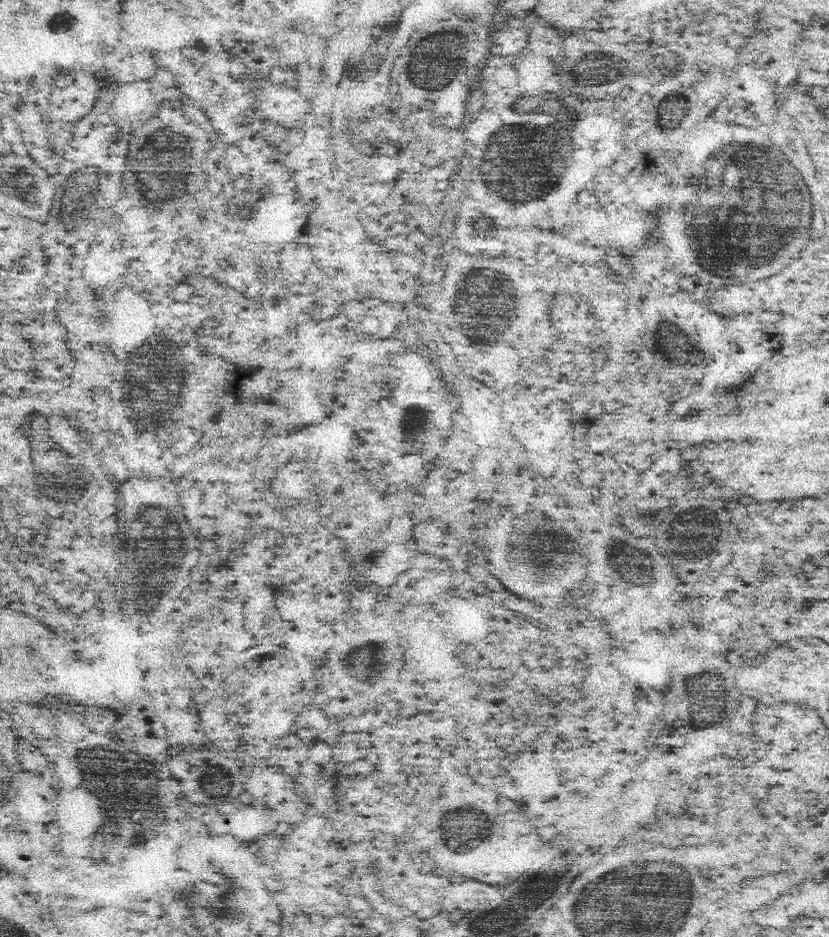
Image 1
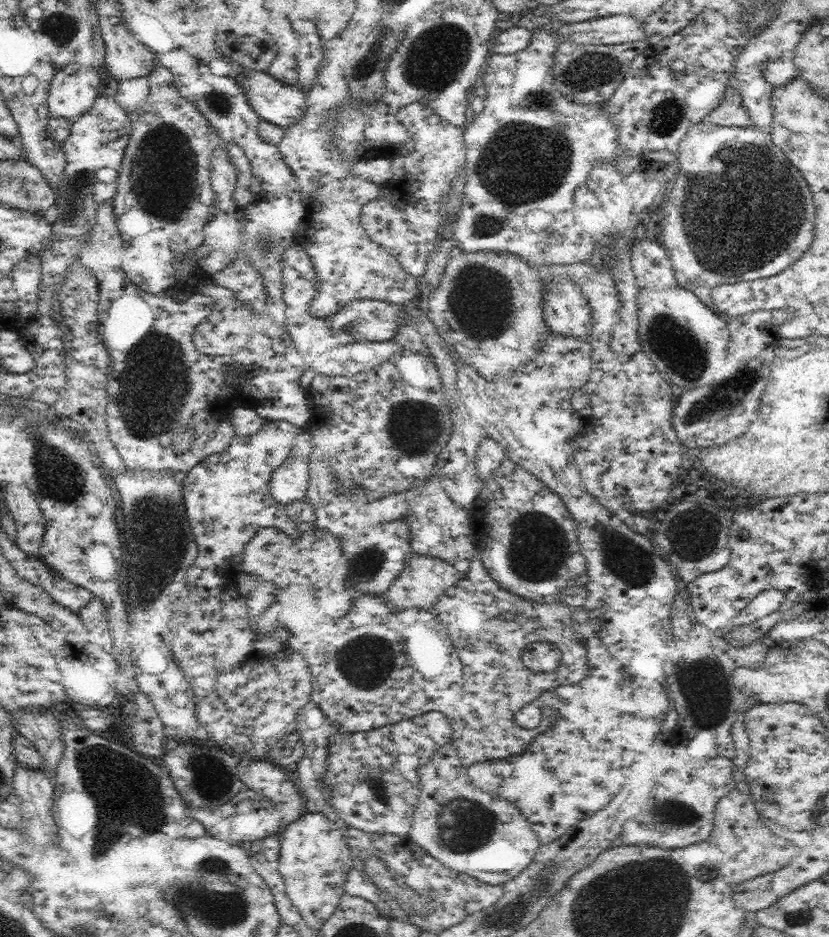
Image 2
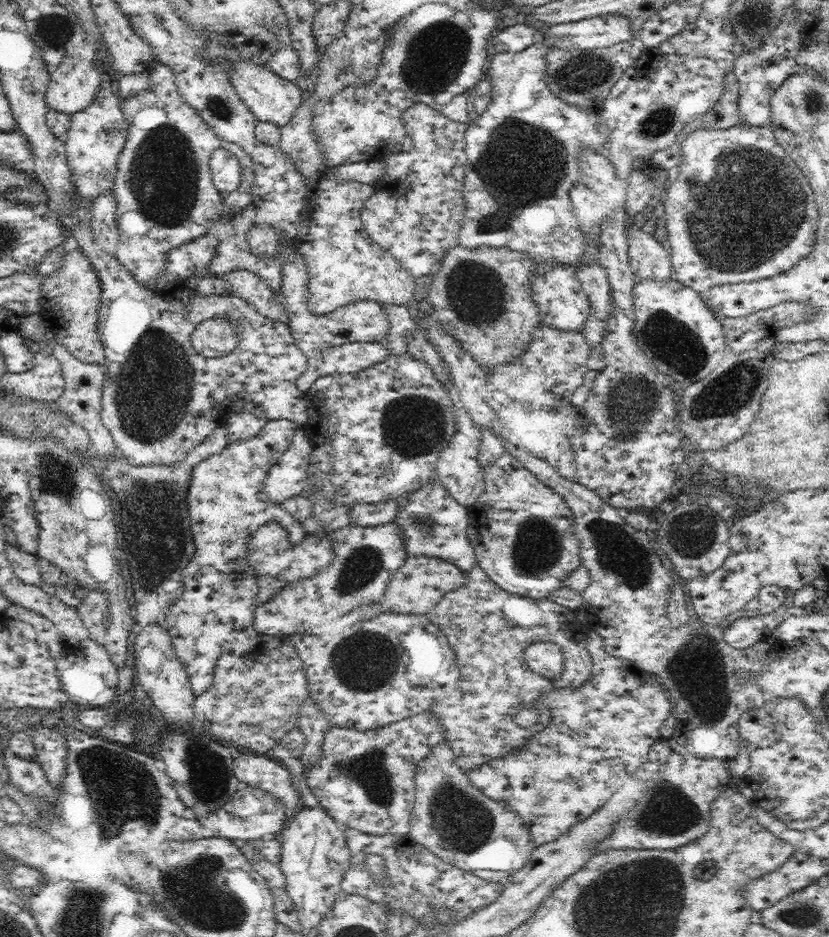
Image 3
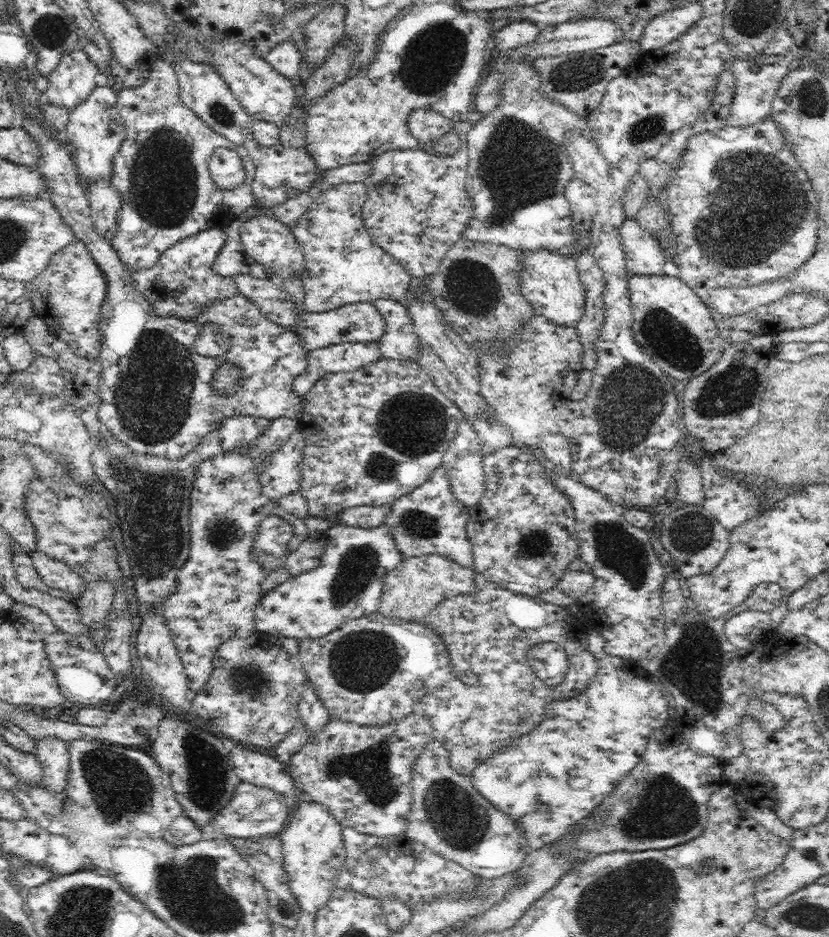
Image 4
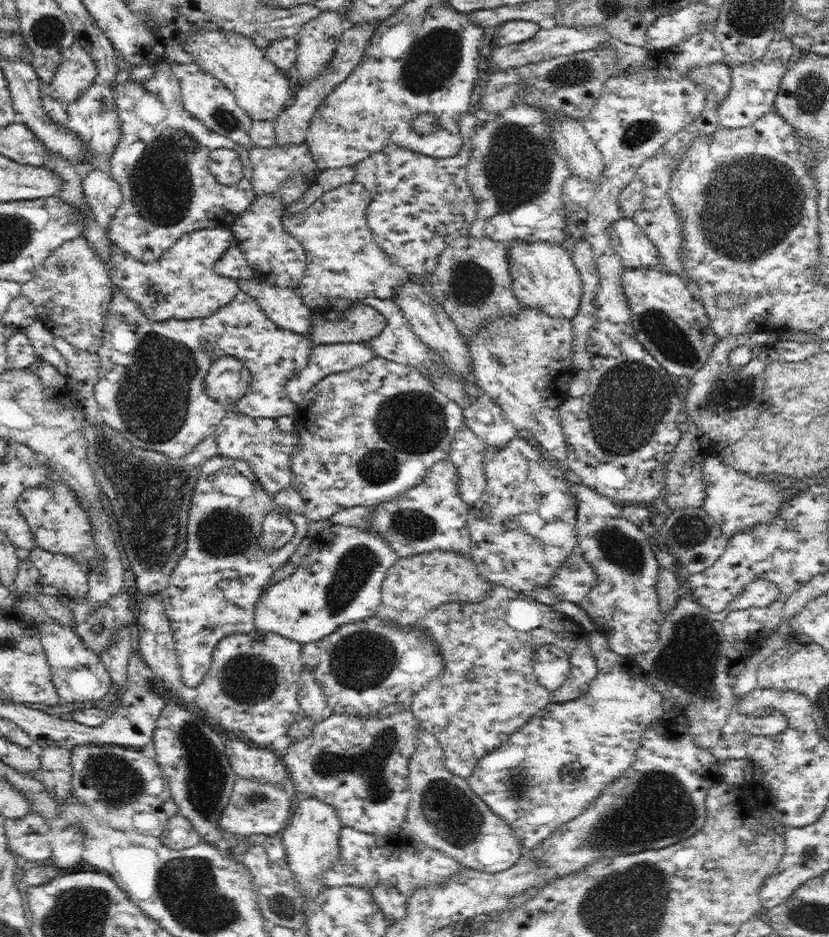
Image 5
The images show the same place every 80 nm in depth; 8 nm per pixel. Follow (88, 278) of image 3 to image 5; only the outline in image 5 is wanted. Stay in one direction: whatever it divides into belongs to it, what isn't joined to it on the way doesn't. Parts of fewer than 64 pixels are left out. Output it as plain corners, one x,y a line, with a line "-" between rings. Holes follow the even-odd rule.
80,235
64,242
40,267
36,268
34,276
28,282
22,283
20,290
21,294
30,298
34,304
37,318
47,325
50,332
56,336
56,340
65,340
78,350
96,353
104,339
105,318
108,316
109,302
114,292
109,266
94,253
90,241

